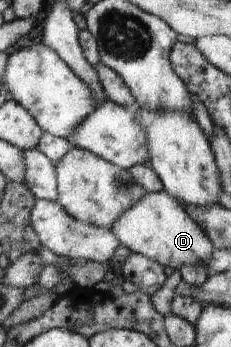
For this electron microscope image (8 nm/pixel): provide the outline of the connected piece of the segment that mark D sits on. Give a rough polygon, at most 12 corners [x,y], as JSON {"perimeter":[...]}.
{"perimeter":[[145,194],[112,231],[163,268],[207,268],[214,247],[177,198]]}

